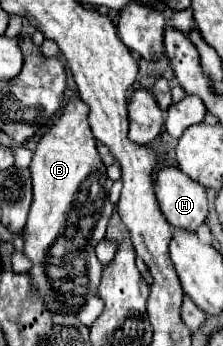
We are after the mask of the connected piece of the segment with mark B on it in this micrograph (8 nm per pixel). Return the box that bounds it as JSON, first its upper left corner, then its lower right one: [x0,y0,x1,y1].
[24,99,114,327]

